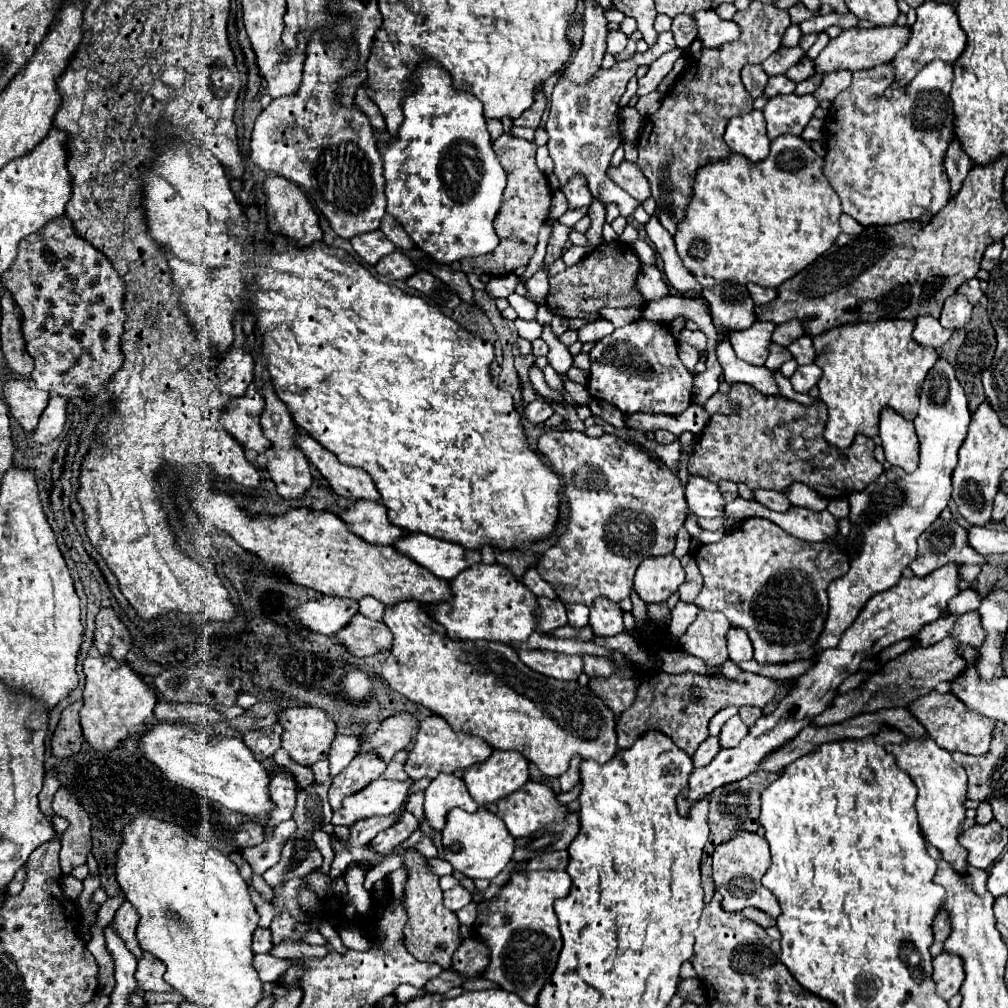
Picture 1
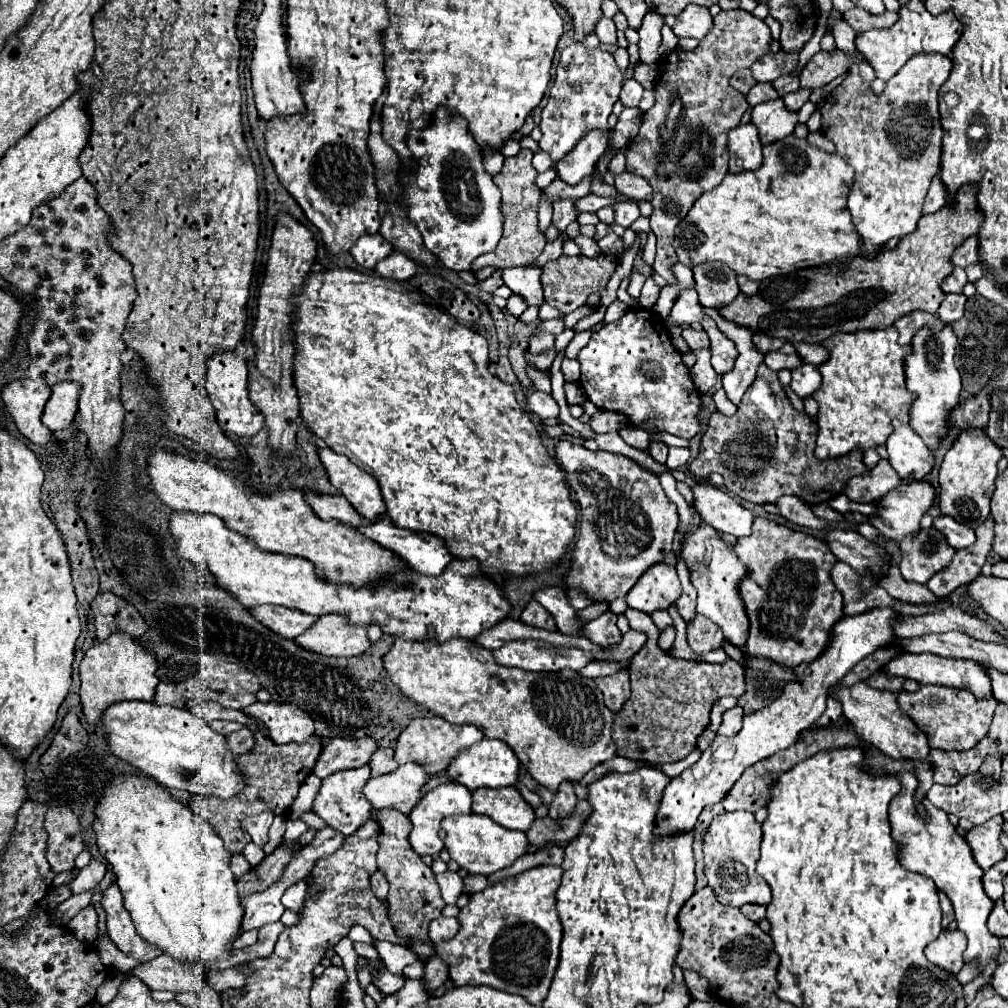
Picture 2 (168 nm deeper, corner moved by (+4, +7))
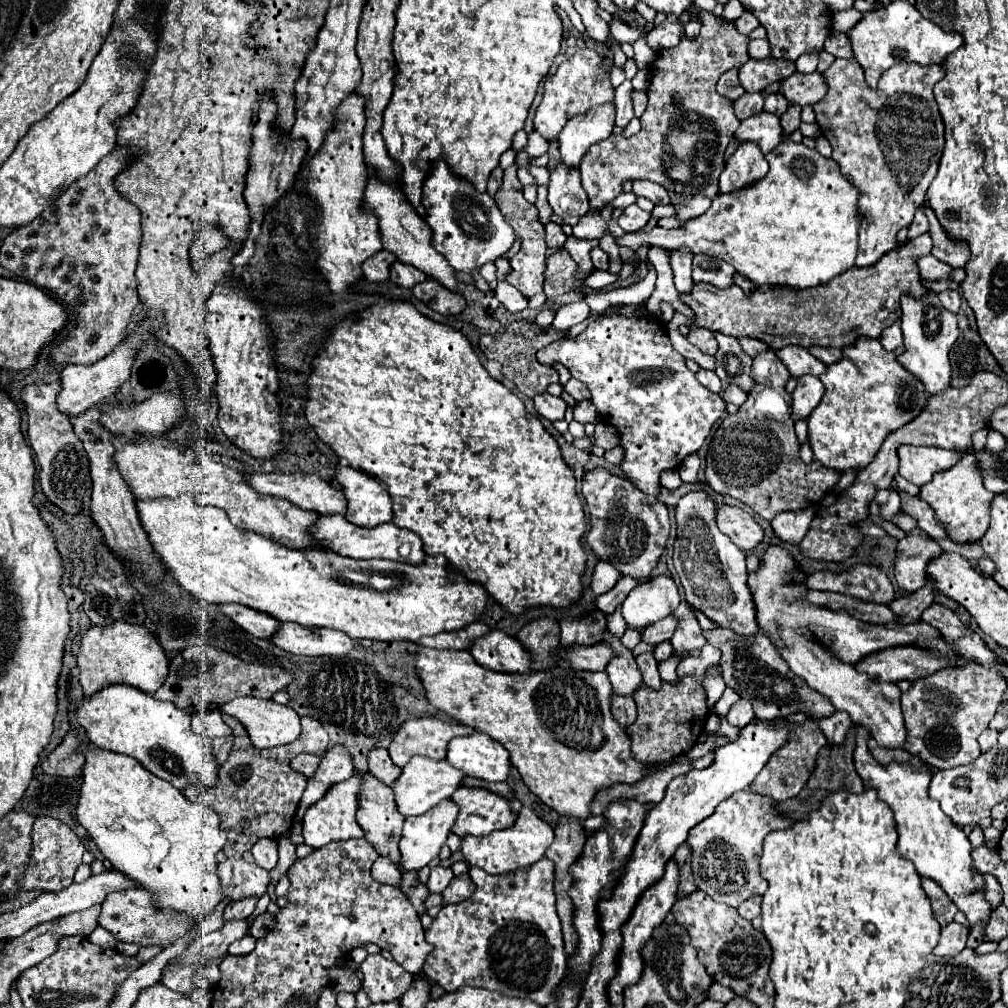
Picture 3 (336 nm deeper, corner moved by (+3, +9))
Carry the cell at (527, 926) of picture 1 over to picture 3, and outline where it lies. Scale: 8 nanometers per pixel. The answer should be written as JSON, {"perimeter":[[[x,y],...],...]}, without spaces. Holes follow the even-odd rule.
{"perimeter":[[[541,859],[519,873],[509,875],[489,875],[477,867],[469,869],[477,891],[461,901],[445,905],[433,919],[431,929],[425,931],[427,943],[435,949],[429,953],[423,973],[439,983],[445,991],[457,991],[463,985],[483,987],[499,991],[511,997],[527,997],[539,1005],[549,1005],[553,1001],[553,991],[567,971],[565,961],[565,941],[561,935],[561,921],[555,909],[555,871],[549,859]]]}

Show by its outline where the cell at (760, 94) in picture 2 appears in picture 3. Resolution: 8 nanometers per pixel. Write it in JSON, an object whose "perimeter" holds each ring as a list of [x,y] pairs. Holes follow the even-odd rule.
{"perimeter":[[[757,91],[757,93],[743,93],[743,95],[733,103],[733,107],[735,107],[735,113],[737,113],[739,119],[747,119],[747,117],[751,117],[753,113],[763,111],[763,103],[765,103],[765,97],[763,97],[761,91]]]}

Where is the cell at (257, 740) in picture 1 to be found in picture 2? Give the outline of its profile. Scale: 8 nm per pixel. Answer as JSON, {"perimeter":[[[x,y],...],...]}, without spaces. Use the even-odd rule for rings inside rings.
{"perimeter":[[[240,729],[240,731],[226,737],[226,745],[234,755],[248,753],[248,749],[252,749],[252,745],[254,745],[254,737],[248,729]]]}

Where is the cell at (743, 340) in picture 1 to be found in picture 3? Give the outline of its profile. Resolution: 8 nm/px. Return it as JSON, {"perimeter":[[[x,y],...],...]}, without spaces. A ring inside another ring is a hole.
{"perimeter":[[[729,385],[723,393],[723,399],[725,403],[733,403],[733,405],[743,405],[745,399],[747,399],[747,393],[741,391],[737,385]]]}

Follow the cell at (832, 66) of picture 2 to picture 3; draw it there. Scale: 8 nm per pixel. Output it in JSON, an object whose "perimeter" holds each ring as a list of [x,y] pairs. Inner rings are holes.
{"perimeter":[[[795,71],[793,75],[789,75],[789,79],[781,83],[781,93],[789,99],[789,103],[815,105],[827,93],[825,77],[819,71],[813,71],[813,73]]]}

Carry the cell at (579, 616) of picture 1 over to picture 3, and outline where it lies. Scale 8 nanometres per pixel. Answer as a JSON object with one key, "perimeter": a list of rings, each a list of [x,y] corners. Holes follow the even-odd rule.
{"perimeter":[[[597,563],[591,577],[591,591],[599,597],[619,581],[619,571],[611,563]]]}

